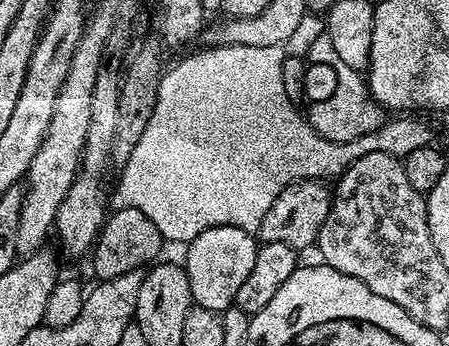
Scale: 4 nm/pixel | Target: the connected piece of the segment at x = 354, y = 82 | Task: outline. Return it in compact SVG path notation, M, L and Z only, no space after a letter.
M326 33L317 37L317 41L313 41L307 55L312 60L328 63L333 65L333 69L337 69L337 89L333 92L333 97L310 104L309 122L314 131L321 133L321 137L329 141L344 143L357 141L357 137L365 137L365 133L373 133L373 129L377 129L385 122L384 108L371 98L371 89L367 86L364 72L349 69L349 65L345 65L345 61L337 57L337 49L333 49L333 41Z

